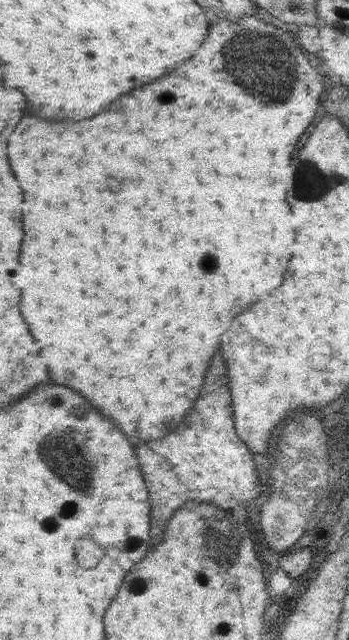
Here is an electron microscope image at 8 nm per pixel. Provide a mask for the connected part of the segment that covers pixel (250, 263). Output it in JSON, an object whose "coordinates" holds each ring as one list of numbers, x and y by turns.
{"coordinates":[[242,16,240,20,236,21,218,20,210,17,208,30,208,37,204,39,202,47,194,53,194,57,178,63,174,67,174,71,164,75,164,79,156,79,154,83,148,83,146,87,140,87,140,89,134,89,134,91,122,95,120,105,118,105,118,101,114,101,108,109,104,109,102,113,92,117,88,123,86,121,78,121,78,123,74,123,74,121,64,121,64,123,42,121,42,127,46,127,46,145,42,145,44,183,40,187,40,203,34,199,36,195,26,195,26,191,24,191,24,217,20,217,22,231,24,231,24,235,20,235,20,261,22,261,20,263,20,275,22,275,20,307,24,307,24,327,28,327,28,331,36,337,36,343,40,345,40,353,46,361,46,367,50,371,52,381,60,383,64,387,72,387,72,389,80,391,94,407,98,407,98,411,104,417,110,417,124,431,124,436,134,446,138,442,162,439,162,437,176,432,176,428,181,425,184,415,192,409,192,403,196,401,198,391,202,389,202,381,204,381,204,375,208,371,208,363,198,365,200,359,196,359,196,351,192,347,192,341,194,339,220,339,220,335,222,335,220,319,216,317,214,307,212,307,214,281,248,281,248,307,258,301,258,295,260,295,260,291,264,291,264,287,276,287,276,283,284,283,284,267,288,267,288,249,290,249,292,229,290,229,290,209,288,209,288,201,286,201,286,185,284,185,282,173,292,161,292,151,296,149,296,143,300,141,302,131,306,131,306,125,316,115,316,107,318,107,318,103,321,101,320,97,325,89,322,81,325,71,318,71,312,66,313,58,306,53,298,41,292,38,288,32,277,29,274,25,264,23,257,16,248,16,248,18]]}

